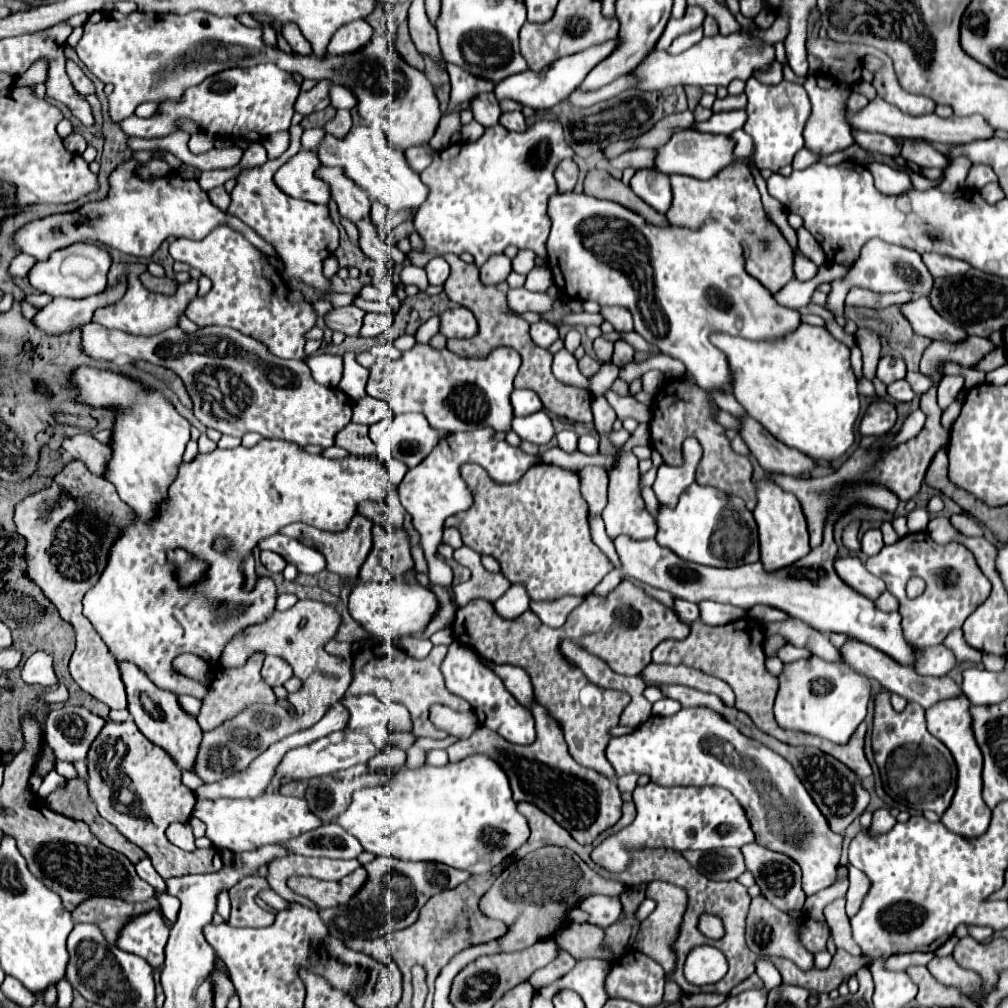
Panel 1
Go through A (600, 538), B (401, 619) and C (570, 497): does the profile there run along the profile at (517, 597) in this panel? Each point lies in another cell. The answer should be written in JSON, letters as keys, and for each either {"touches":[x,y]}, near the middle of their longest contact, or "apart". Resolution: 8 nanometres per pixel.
{"A":"apart","B":"apart","C":{"touches":[526,587]}}

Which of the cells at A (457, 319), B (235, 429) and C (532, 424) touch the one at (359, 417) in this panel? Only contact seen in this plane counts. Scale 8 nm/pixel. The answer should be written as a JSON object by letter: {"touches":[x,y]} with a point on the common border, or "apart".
{"A":"apart","B":{"touches":[351,410]},"C":"apart"}

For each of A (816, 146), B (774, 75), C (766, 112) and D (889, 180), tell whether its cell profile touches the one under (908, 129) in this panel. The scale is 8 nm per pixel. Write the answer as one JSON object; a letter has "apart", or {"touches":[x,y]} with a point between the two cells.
{"A":{"touches":[847,121]},"B":"apart","C":"apart","D":"apart"}

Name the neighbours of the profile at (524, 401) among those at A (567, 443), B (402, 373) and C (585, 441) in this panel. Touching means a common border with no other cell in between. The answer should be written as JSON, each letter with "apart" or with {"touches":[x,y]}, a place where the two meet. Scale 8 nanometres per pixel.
{"A":"apart","B":{"touches":[511,403]},"C":"apart"}

